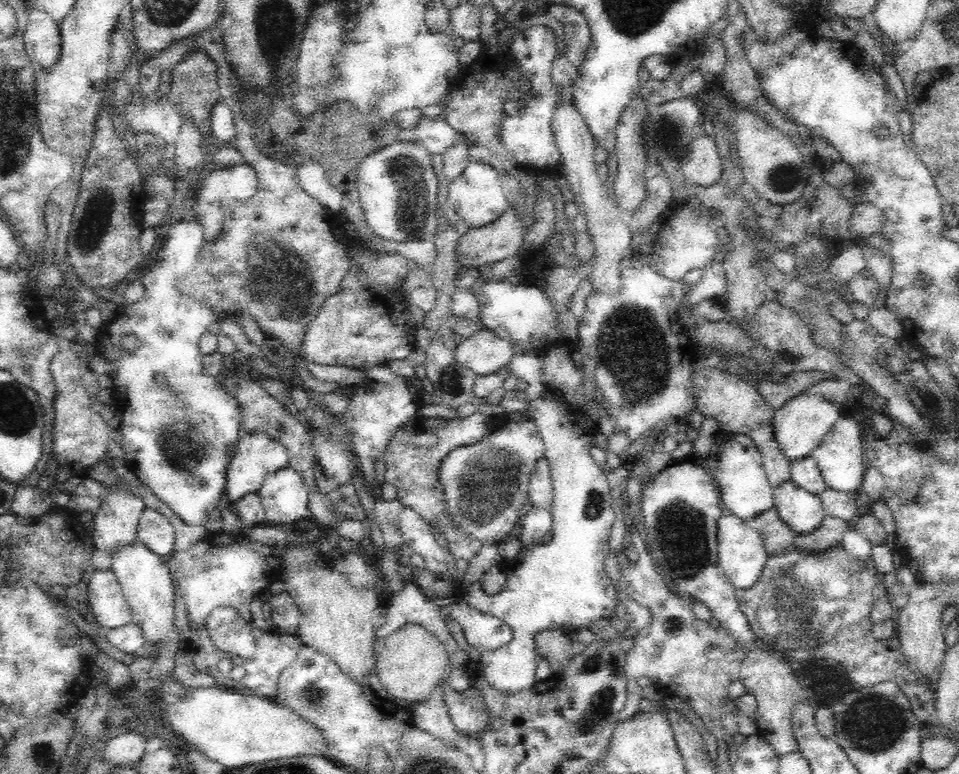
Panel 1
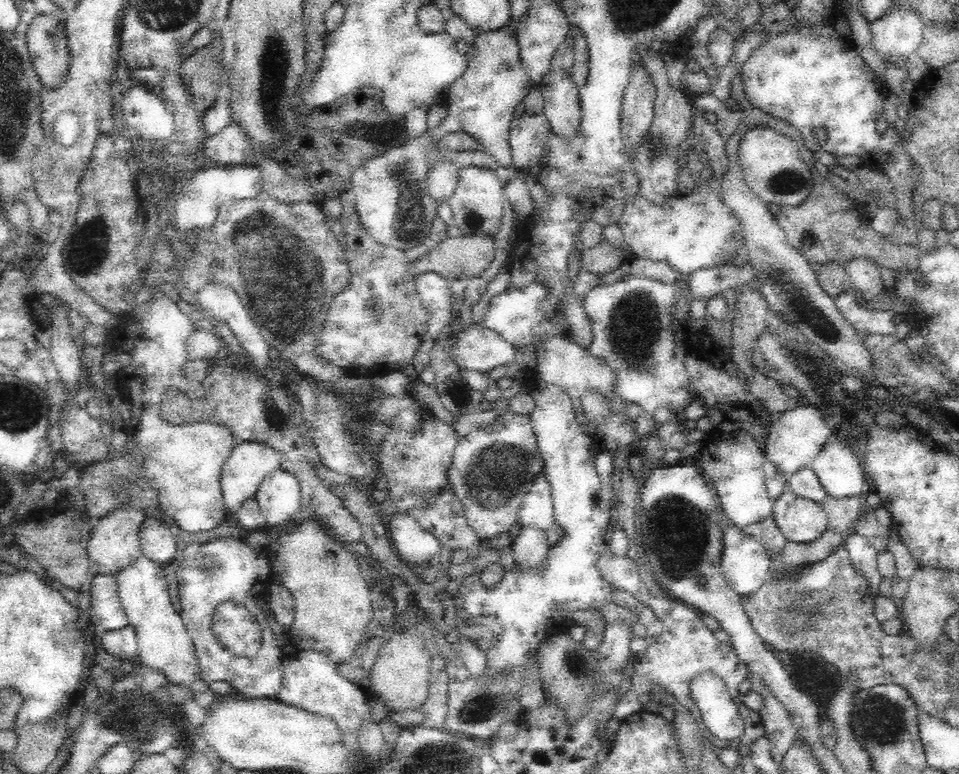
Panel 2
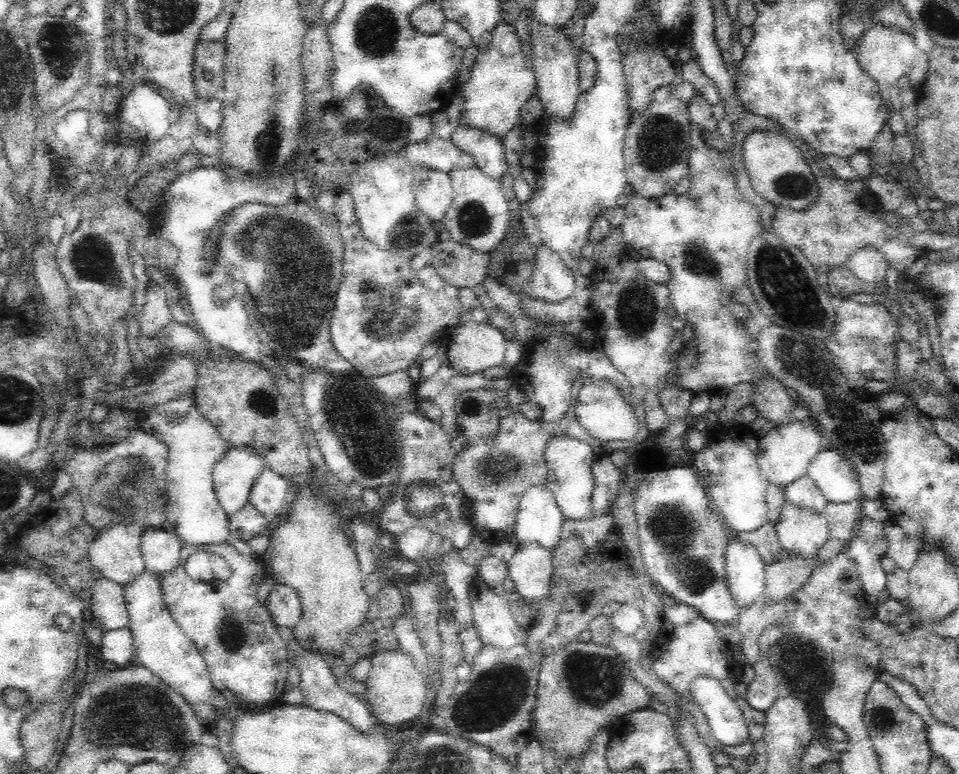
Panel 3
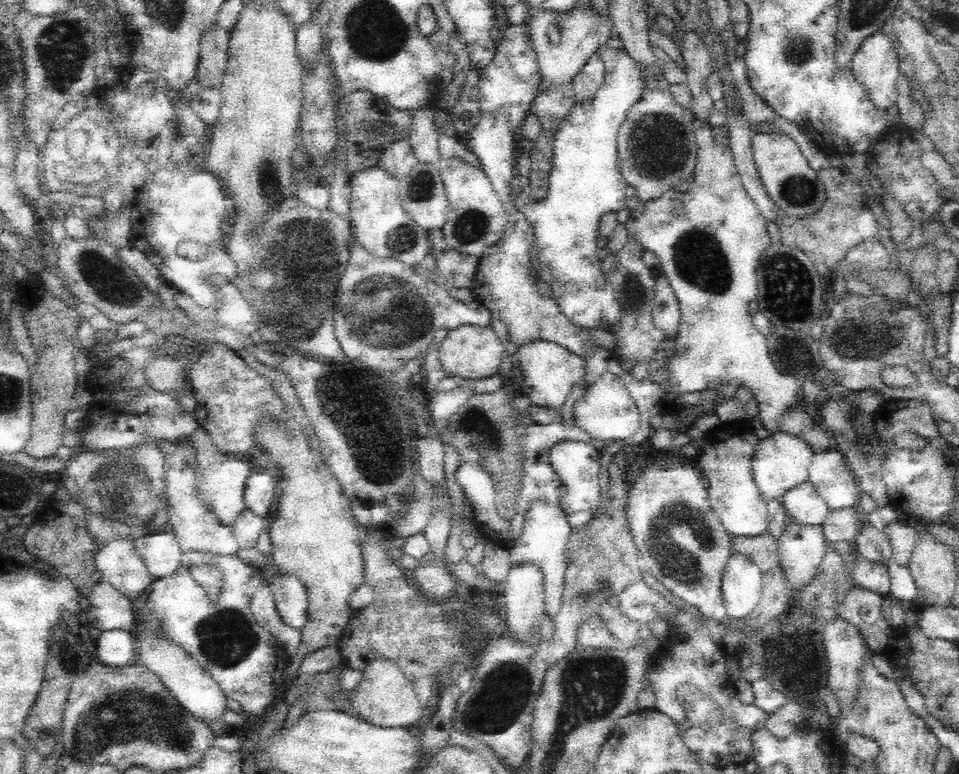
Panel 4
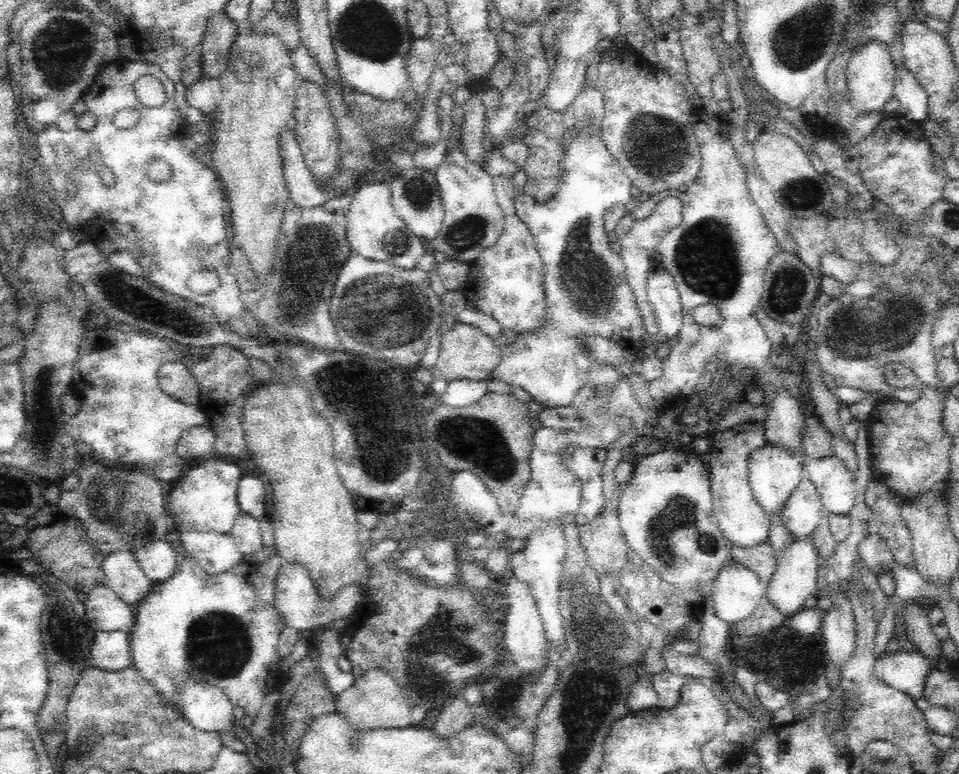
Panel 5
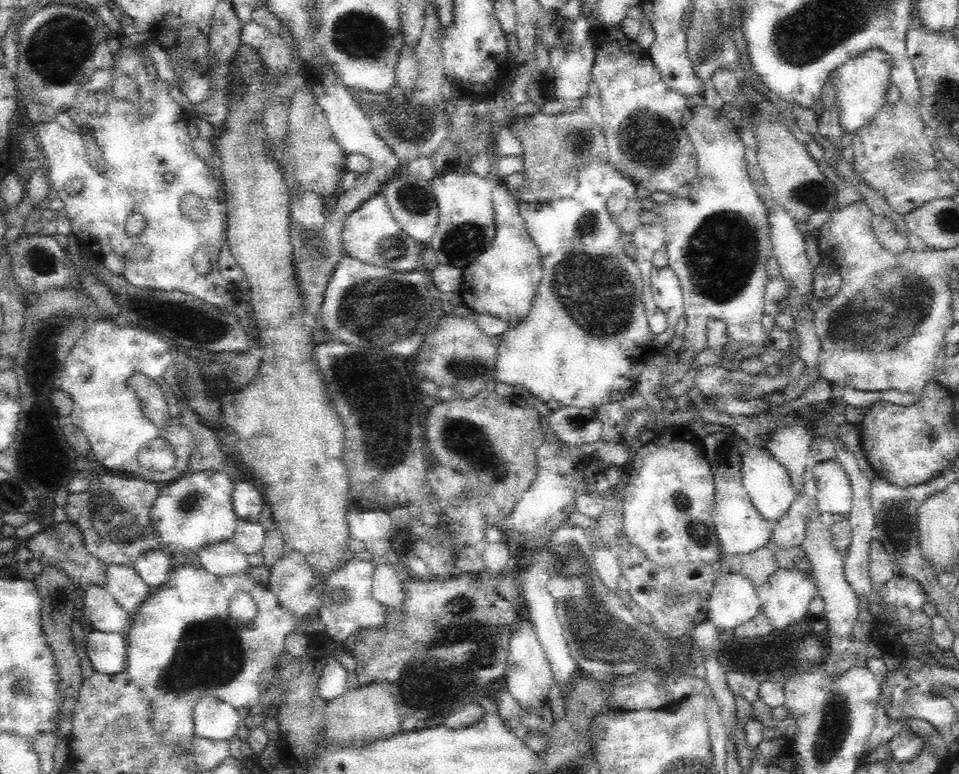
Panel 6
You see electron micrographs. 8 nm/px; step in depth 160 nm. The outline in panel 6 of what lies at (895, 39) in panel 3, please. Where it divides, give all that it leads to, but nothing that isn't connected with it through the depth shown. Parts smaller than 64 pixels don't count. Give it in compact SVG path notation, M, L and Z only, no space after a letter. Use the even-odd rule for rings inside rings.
M868 49L859 57L847 60L842 66L832 70L828 76L828 82L833 85L837 95L836 107L838 107L838 117L840 117L840 125L845 133L853 134L861 126L868 124L875 116L881 106L886 102L886 92L891 84L892 59L887 52L880 49Z

